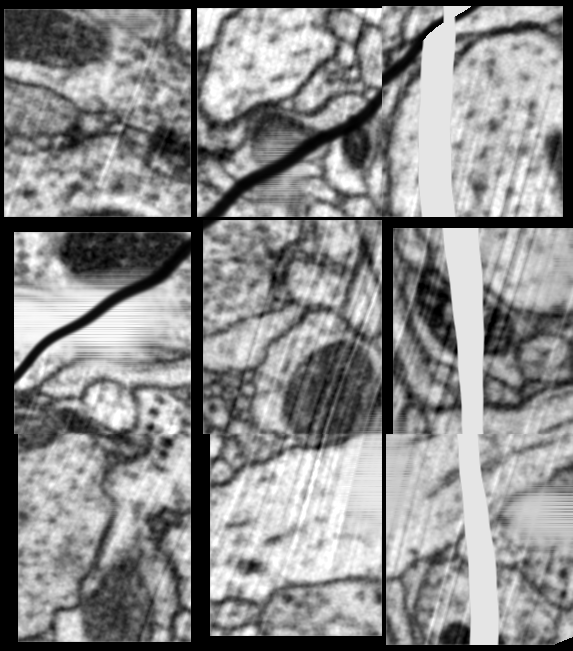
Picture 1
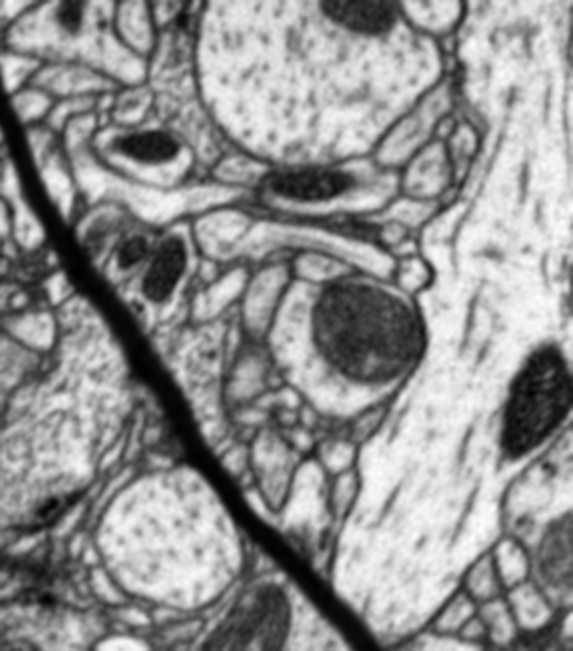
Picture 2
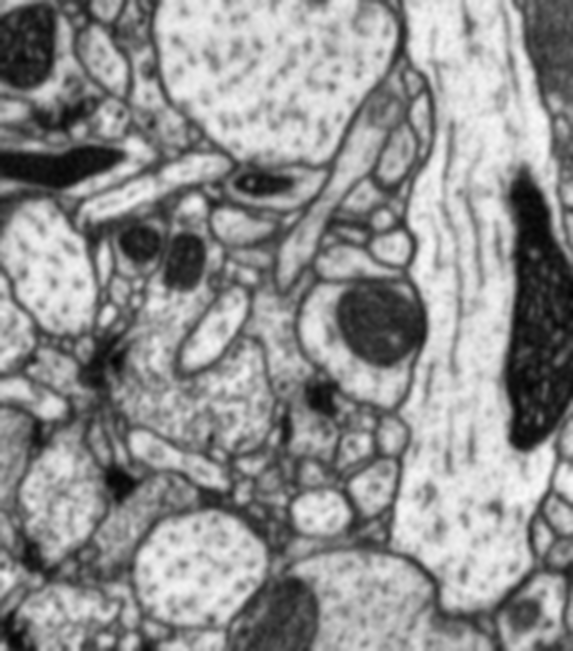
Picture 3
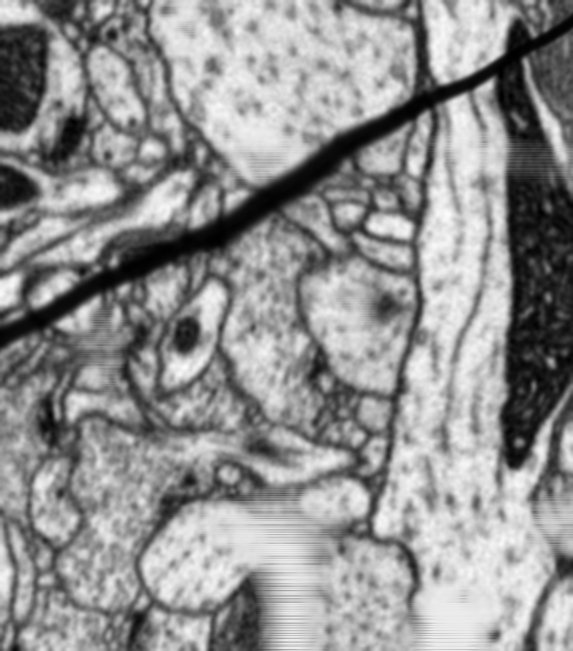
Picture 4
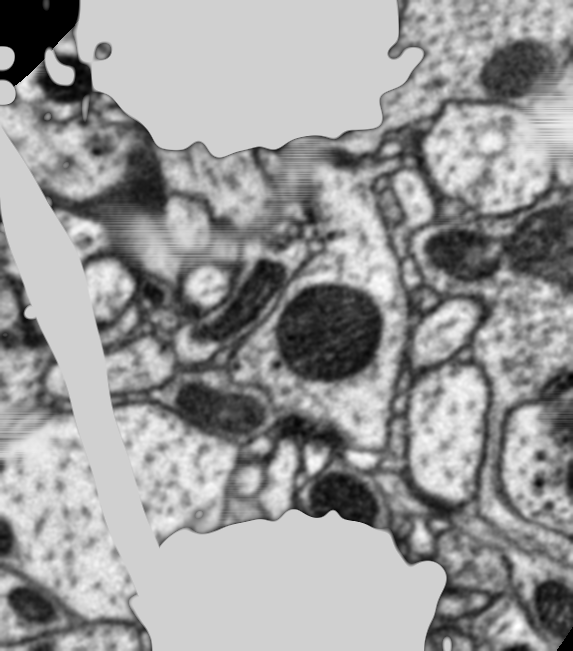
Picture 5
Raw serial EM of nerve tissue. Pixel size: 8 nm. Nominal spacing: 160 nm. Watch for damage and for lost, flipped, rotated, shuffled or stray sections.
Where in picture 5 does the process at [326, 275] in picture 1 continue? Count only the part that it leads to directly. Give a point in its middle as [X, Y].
[436, 338]

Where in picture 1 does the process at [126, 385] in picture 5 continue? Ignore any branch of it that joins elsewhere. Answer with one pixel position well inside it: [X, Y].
[548, 360]

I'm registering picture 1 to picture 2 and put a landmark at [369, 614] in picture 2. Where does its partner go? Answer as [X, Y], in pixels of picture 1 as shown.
[165, 556]

